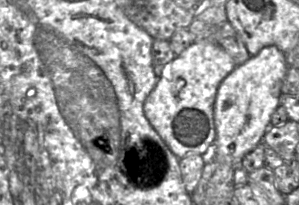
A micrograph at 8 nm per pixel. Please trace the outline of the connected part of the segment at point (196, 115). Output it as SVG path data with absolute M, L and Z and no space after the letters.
M193 42L168 63L144 102L144 113L171 152L181 159L191 154L209 154L216 138L214 103L222 80L236 67L230 55L216 42Z

